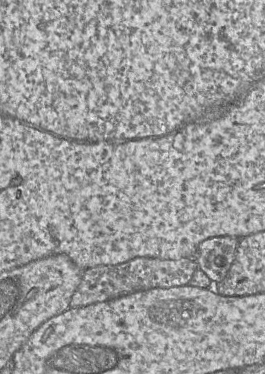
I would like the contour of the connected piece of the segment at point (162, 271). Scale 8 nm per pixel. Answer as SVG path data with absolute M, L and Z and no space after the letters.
M135 257L120 264L88 268L82 270L80 284L72 295L69 306L72 308L84 307L112 300L137 291L186 285L189 284L197 268L197 262L192 257L175 260Z

